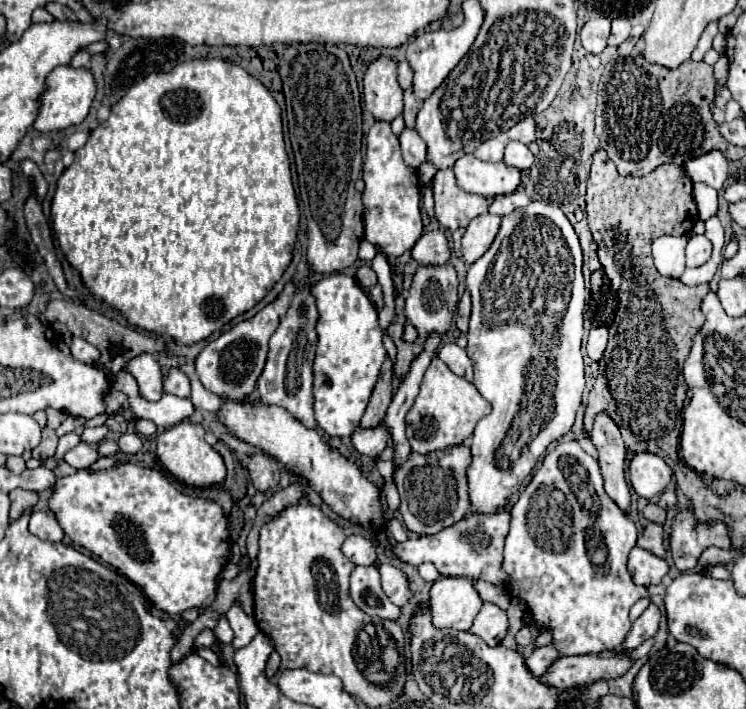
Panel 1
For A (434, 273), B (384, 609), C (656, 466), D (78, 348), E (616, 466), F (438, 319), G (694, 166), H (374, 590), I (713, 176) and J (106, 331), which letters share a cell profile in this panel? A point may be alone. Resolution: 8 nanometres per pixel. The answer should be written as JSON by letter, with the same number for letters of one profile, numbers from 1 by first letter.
{"A":1,"B":2,"C":3,"D":4,"E":5,"F":1,"G":6,"H":2,"I":6,"J":7}

